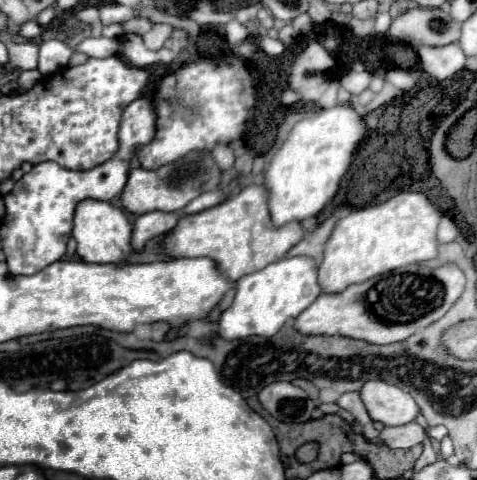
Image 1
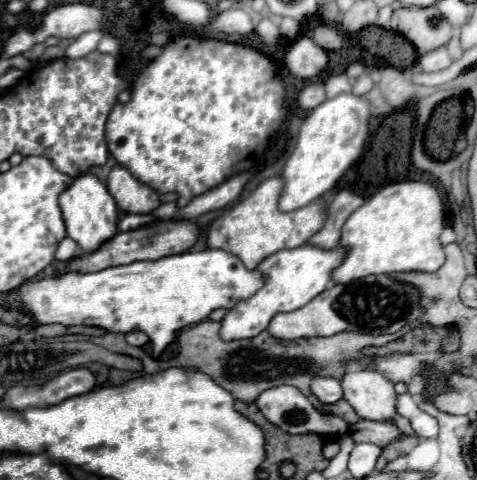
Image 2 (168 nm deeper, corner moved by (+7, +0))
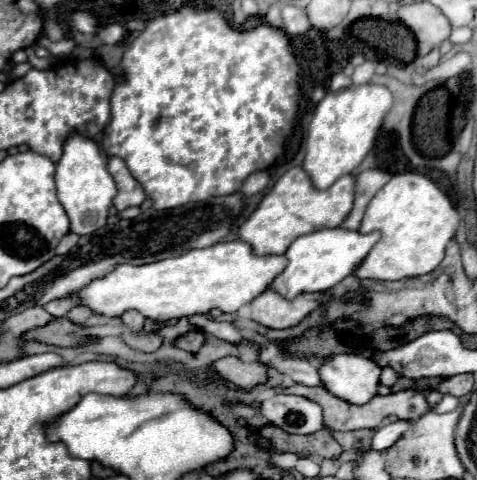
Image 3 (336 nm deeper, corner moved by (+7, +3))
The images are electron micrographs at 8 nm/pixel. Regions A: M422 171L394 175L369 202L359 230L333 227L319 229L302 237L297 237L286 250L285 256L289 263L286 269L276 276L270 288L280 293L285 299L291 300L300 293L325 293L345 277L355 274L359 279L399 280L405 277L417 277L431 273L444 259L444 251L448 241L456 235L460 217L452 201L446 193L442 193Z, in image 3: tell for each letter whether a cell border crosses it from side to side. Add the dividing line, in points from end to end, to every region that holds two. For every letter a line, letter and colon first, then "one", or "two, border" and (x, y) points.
A: two, border (358, 230), (364, 233), (377, 231), (380, 237), (355, 269), (355, 273)

